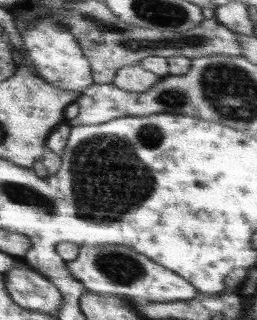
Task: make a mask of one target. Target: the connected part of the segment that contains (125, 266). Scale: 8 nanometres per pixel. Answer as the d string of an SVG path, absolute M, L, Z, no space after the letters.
M84 244L74 261L65 261L71 275L80 280L86 290L105 296L124 299L150 299L150 301L174 301L196 297L196 287L184 277L168 271L148 256L132 250L124 244Z

